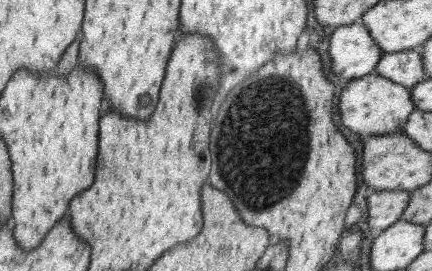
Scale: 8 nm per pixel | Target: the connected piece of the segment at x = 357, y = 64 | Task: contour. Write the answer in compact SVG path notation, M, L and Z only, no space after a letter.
M361 19L349 25L335 27L328 52L334 74L348 80L374 72L377 62L384 54Z

